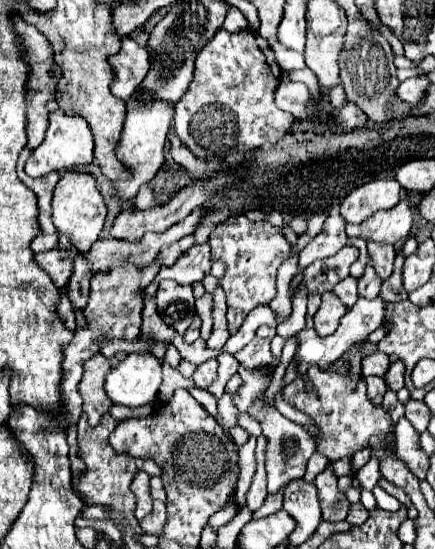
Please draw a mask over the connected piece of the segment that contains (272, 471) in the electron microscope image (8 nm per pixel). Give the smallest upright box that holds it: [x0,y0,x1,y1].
[249,400,315,494]

